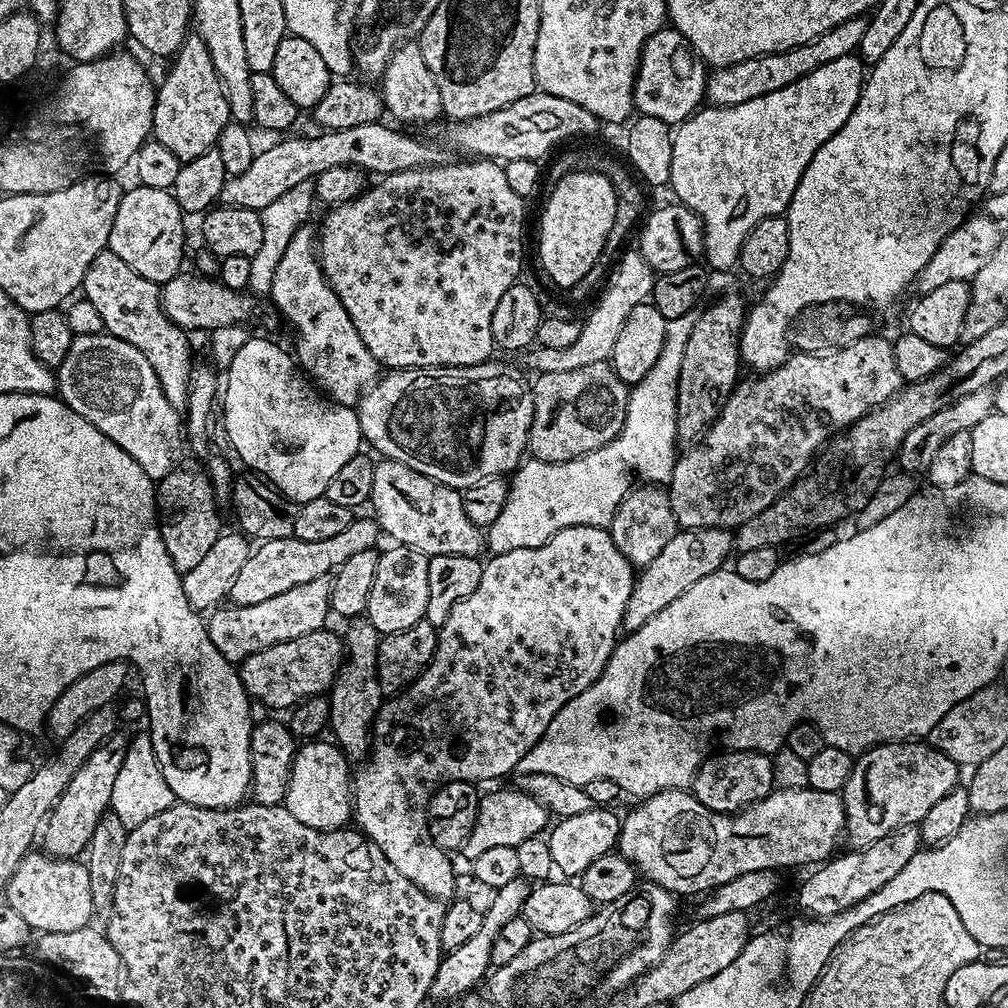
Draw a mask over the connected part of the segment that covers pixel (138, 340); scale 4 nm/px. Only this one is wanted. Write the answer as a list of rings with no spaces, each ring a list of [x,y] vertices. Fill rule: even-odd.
[[[105,250],[94,258],[94,262],[90,262],[84,275],[82,296],[90,302],[90,306],[94,306],[94,310],[98,310],[107,335],[130,342],[134,350],[142,350],[146,362],[154,366],[158,382],[162,382],[166,402],[178,410],[184,410],[188,407],[188,385],[194,367],[192,344],[188,341],[189,333],[164,315],[160,290],[161,285],[150,282],[150,278],[142,278],[142,274],[130,270],[130,266],[126,266],[118,254]]]

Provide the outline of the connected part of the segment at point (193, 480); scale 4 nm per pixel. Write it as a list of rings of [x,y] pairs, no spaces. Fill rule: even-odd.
[[[181,462],[156,484],[156,511],[162,542],[166,542],[166,554],[170,554],[170,562],[174,562],[181,574],[193,570],[222,534],[220,508],[216,503],[218,497],[203,463]]]

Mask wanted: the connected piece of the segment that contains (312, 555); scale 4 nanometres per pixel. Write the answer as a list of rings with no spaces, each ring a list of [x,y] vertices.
[[[365,514],[361,520],[360,517],[352,519],[350,526],[346,526],[346,530],[342,530],[342,534],[337,534],[335,538],[322,538],[318,542],[302,542],[302,538],[290,535],[286,538],[265,540],[259,546],[253,547],[250,558],[246,558],[246,566],[238,570],[238,578],[234,578],[227,599],[238,606],[254,606],[258,602],[266,602],[269,598],[276,597],[277,594],[286,594],[286,590],[294,590],[294,586],[303,586],[305,582],[314,582],[314,578],[335,573],[336,569],[342,566],[342,562],[346,562],[346,558],[351,558],[353,554],[376,548],[378,544],[376,539],[381,539],[381,536],[379,524],[371,515]]]

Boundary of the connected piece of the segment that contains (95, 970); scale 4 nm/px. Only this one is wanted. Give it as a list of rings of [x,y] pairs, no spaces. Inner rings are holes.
[[[89,926],[65,932],[42,932],[35,937],[35,940],[35,959],[67,974],[73,981],[81,980],[82,983],[88,984],[89,990],[100,1000],[121,999],[122,969],[118,950],[110,946],[107,935],[101,929],[99,932],[95,926]]]

